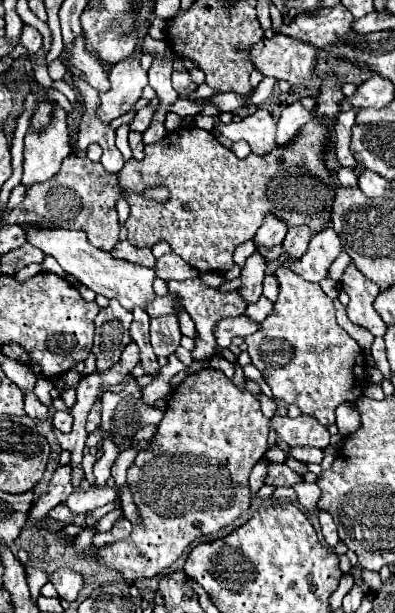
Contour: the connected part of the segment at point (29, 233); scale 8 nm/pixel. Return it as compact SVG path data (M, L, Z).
M32 223L20 225L26 233L26 241L34 247L38 247L44 255L54 257L60 267L68 273L74 275L80 283L84 283L88 289L92 289L98 295L104 295L106 299L118 299L120 305L124 305L128 311L132 311L134 307L146 307L148 301L152 301L154 289L152 289L152 281L154 281L154 269L142 267L142 265L134 265L122 259L114 259L108 251L100 251L96 247L92 247L86 239L84 231L72 231L72 229L62 229L62 227L36 227Z

